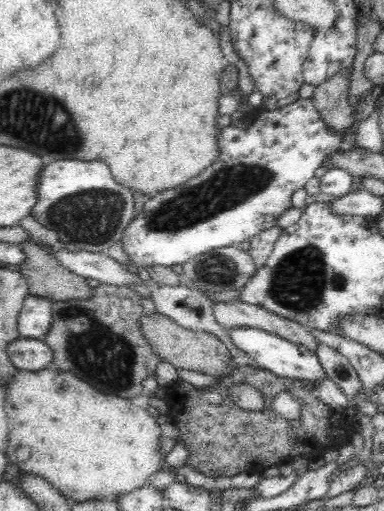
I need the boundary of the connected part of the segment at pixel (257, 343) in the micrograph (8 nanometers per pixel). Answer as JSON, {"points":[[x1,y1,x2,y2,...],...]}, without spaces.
{"points":[[252,327,231,328,227,333,238,351,250,356,250,359,254,360,260,369,269,371,281,378,291,377,292,380,322,382,325,379,324,368,318,361,318,356,307,350,306,346,296,345,277,335]]}

